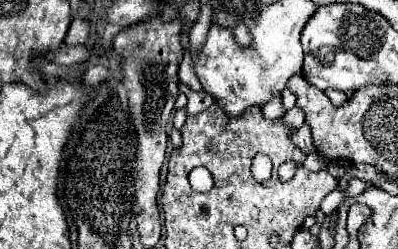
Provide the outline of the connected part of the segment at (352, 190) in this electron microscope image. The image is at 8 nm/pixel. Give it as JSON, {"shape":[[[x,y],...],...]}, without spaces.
{"shape":[[[351,178],[351,180],[349,180],[349,184],[347,184],[347,188],[343,190],[343,194],[345,194],[345,196],[355,198],[355,196],[359,196],[367,186],[369,186],[369,184],[367,184],[367,182],[363,182],[363,180],[359,180],[359,178]]]}

